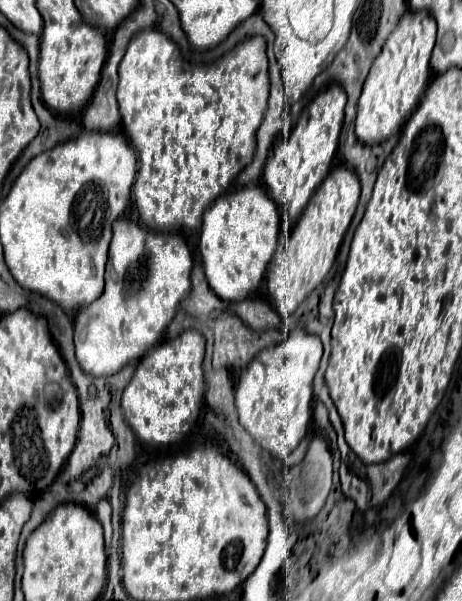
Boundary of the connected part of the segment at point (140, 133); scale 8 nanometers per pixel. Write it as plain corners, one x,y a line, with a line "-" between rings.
161,29
139,31
119,65
117,101
127,139
137,149
139,171
133,183
133,201
145,227
161,233
179,229
197,229
203,211
229,189
239,171
251,163
255,133
263,121
269,97
265,39
251,35
239,41
221,59
209,65
193,65
181,53
175,41

